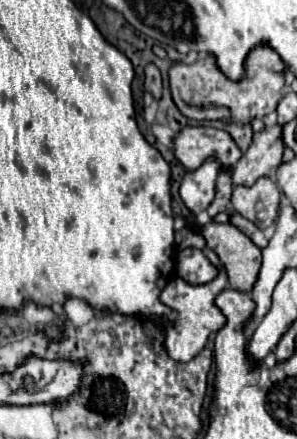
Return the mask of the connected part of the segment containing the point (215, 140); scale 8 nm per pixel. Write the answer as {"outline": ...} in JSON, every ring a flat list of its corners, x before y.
{"outline":[[187,126,175,138,175,156,187,170,197,170,205,160,213,158,231,168,241,158,241,150,225,130,211,126]]}

